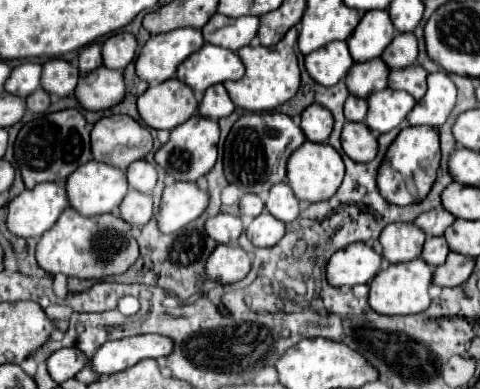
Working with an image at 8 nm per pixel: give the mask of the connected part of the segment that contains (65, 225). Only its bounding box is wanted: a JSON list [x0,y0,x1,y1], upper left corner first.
[36,208,140,280]

